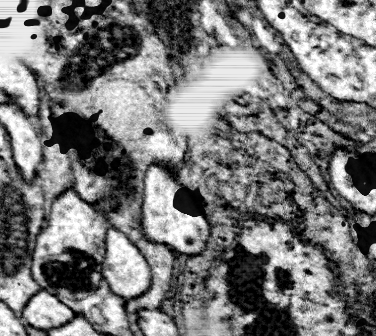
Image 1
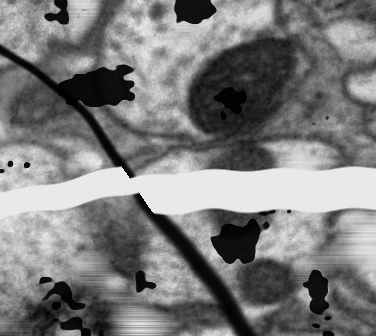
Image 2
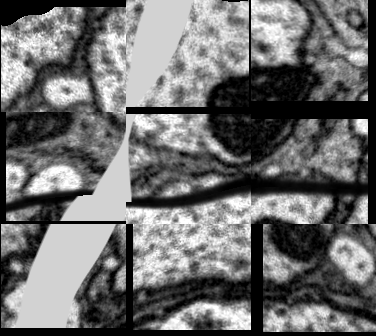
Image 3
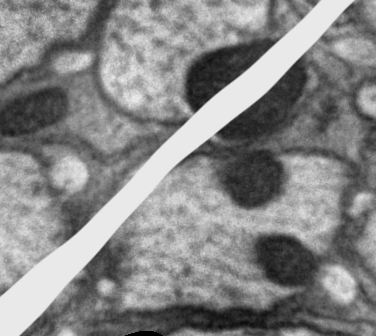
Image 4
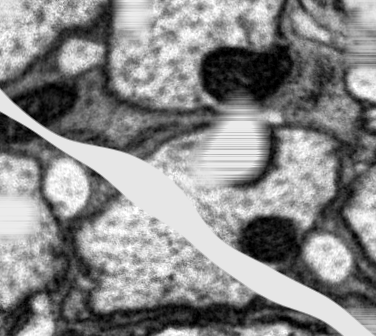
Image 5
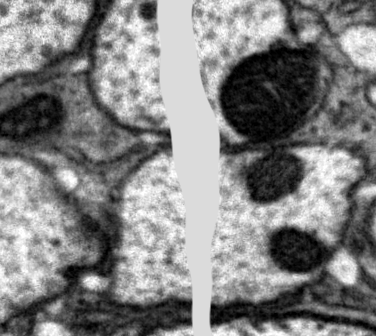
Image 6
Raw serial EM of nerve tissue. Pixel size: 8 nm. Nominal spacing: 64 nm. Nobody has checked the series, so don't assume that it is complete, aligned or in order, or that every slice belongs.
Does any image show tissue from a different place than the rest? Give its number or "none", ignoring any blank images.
1

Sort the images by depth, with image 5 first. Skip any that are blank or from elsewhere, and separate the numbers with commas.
5, 3, 4, 2, 6

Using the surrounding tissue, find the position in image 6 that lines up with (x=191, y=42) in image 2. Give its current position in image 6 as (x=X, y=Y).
(x=212, y=47)

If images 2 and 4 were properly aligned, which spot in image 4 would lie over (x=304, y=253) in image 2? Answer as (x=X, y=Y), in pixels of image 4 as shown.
(x=326, y=235)

